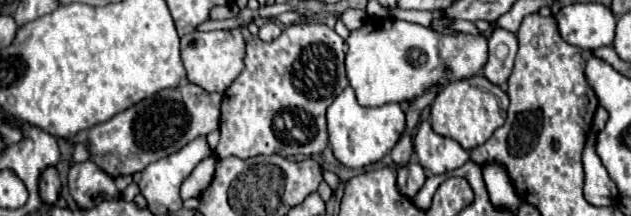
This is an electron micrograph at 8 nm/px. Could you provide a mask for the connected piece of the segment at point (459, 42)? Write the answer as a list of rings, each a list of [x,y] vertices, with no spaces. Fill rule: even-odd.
[[[395,18],[367,20],[361,28],[351,30],[347,44],[347,80],[361,106],[383,106],[389,102],[405,104],[419,98],[431,84],[445,84],[481,72],[487,62],[487,38],[483,36],[443,36],[421,24]]]

